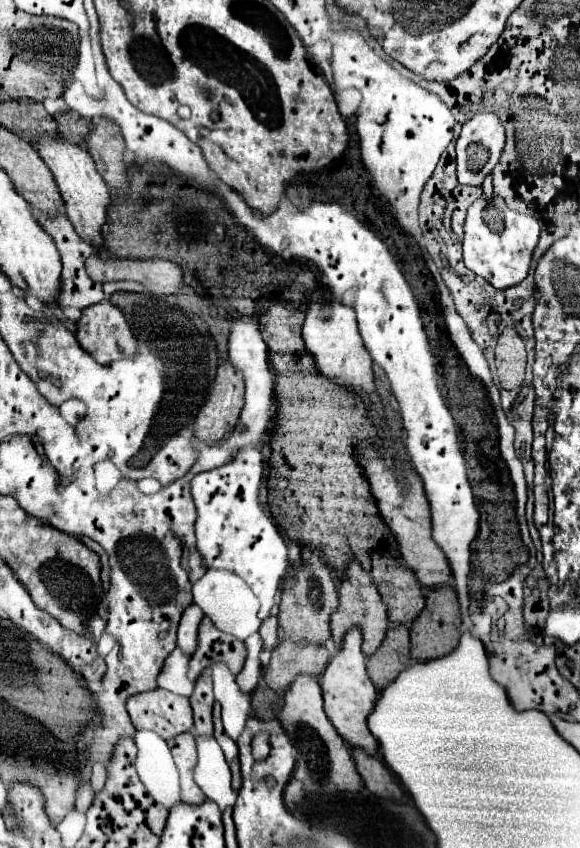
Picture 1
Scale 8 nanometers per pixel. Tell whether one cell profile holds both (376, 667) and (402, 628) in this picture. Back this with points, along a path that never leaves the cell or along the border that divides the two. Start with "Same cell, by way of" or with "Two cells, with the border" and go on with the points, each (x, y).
Same cell, by way of (390, 647)

